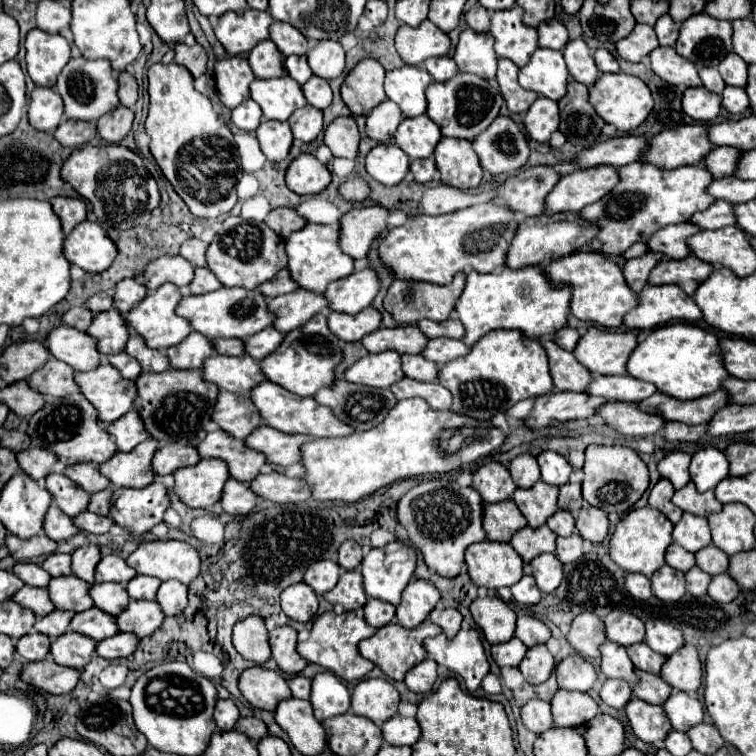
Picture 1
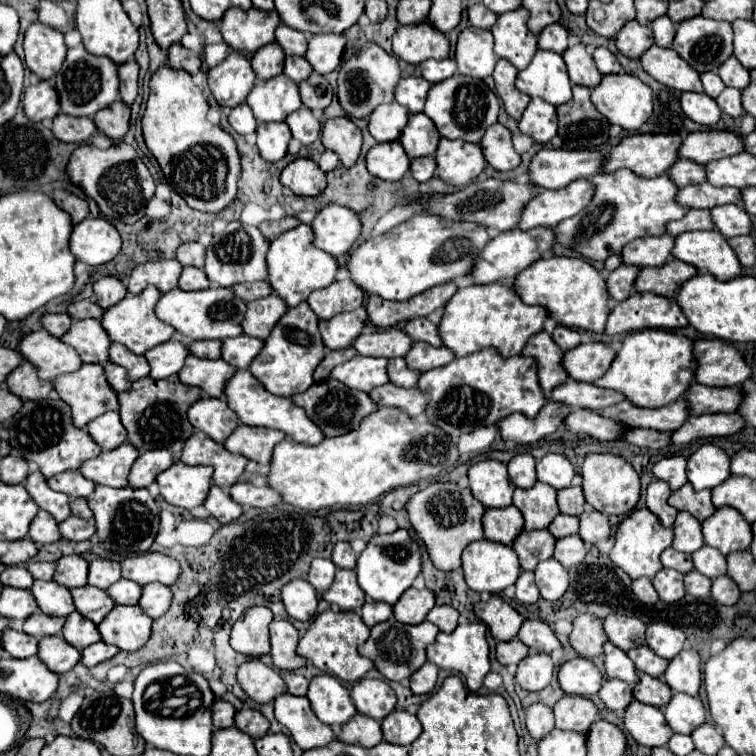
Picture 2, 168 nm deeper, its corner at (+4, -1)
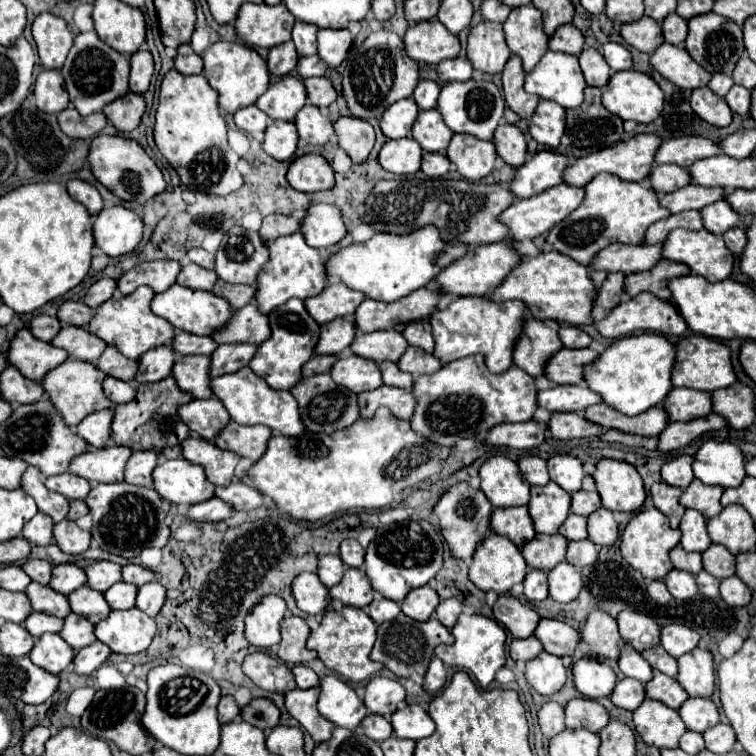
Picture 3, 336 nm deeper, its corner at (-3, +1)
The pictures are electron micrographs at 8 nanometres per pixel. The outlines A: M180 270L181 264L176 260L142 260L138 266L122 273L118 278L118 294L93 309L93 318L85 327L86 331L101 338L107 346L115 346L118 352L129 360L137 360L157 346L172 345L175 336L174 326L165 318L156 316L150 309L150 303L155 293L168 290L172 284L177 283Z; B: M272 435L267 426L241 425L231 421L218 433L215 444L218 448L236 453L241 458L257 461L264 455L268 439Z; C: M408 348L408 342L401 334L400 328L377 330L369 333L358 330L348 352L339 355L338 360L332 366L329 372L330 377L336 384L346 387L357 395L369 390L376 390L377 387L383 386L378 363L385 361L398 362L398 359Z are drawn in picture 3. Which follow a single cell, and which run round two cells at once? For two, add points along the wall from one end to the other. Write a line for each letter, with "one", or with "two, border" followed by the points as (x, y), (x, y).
A: two, border (154, 293), (147, 285), (142, 284), (127, 294), (118, 294)
B: one
C: two, border (348, 352), (350, 351), (377, 363)

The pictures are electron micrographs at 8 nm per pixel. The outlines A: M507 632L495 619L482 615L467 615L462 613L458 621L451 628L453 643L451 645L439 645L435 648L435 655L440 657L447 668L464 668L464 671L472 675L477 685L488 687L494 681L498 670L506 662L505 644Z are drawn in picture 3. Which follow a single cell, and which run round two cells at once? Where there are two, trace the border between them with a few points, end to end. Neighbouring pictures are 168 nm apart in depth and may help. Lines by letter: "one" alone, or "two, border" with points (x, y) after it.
A: one

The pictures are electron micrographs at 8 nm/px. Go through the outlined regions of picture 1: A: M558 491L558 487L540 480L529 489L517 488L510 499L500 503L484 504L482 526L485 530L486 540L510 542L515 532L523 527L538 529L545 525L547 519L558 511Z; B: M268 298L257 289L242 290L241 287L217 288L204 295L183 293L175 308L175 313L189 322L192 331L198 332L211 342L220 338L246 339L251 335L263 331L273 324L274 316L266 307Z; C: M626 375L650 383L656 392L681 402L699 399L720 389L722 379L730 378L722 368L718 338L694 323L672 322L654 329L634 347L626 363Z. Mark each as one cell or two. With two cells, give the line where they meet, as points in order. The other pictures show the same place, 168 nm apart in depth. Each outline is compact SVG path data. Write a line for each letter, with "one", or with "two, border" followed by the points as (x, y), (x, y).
A: two, border (512, 498), (521, 511), (527, 525)
B: one
C: one

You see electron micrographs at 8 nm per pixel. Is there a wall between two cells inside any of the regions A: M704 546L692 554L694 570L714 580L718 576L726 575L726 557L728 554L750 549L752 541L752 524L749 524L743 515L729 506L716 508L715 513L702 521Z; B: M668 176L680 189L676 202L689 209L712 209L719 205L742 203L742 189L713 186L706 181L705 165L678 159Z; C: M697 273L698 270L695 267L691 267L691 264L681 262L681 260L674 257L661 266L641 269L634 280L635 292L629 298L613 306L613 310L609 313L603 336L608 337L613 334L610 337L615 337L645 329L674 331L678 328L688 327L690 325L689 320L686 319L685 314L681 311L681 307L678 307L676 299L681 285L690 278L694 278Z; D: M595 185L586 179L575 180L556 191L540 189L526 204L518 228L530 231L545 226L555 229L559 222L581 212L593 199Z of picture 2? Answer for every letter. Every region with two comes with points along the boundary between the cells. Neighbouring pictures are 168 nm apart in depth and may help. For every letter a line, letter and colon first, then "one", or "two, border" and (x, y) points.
A: two, border (704, 545), (716, 547), (725, 557)
B: two, border (706, 182), (687, 184), (679, 188)
C: two, border (635, 292), (652, 291), (658, 295), (664, 295), (675, 300)
D: one

